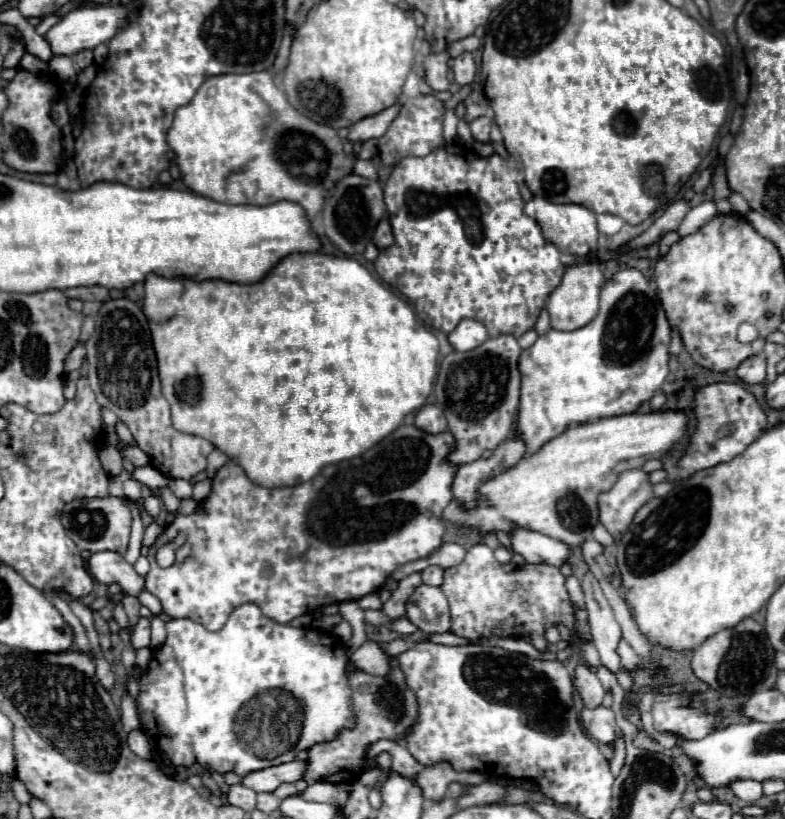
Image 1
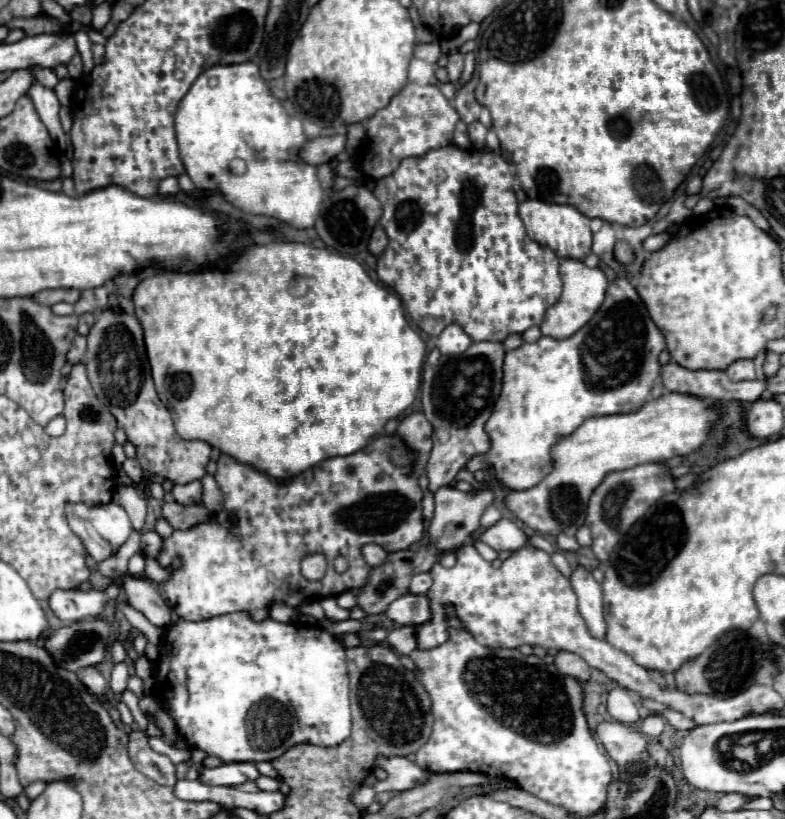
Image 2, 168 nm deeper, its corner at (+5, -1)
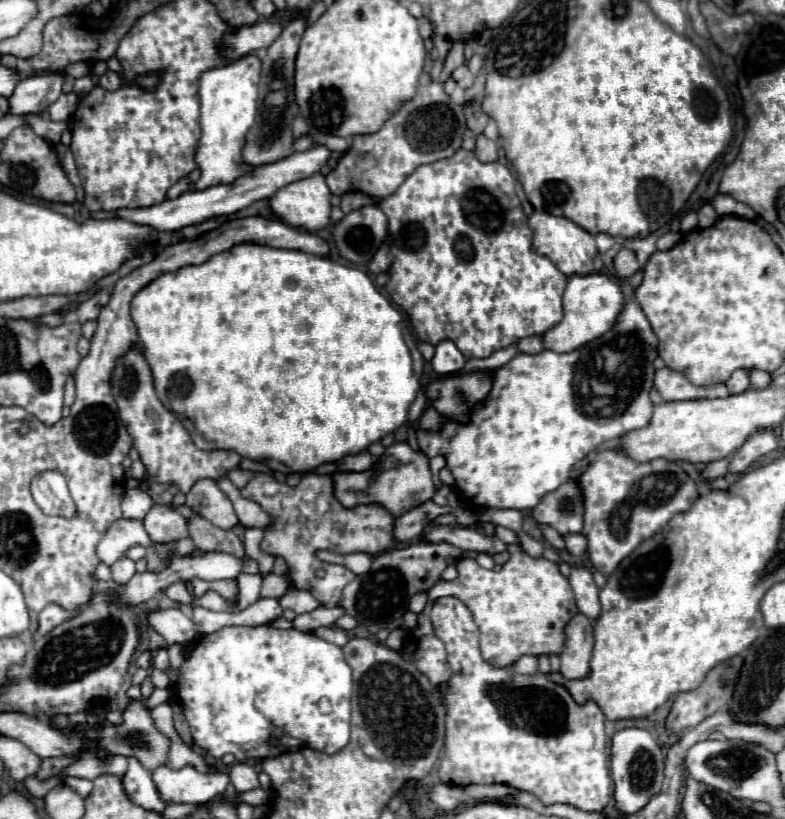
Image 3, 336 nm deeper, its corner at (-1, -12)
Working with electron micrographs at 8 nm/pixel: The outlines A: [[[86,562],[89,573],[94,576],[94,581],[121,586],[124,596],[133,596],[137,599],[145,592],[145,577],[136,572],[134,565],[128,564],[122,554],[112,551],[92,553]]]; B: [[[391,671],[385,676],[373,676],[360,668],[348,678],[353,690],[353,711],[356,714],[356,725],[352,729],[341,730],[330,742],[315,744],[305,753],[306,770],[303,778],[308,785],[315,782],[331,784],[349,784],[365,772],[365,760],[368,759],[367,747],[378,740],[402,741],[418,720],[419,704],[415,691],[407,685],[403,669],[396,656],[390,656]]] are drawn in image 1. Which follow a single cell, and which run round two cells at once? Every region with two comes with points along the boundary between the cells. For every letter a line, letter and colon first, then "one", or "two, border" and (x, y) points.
A: one
B: one

